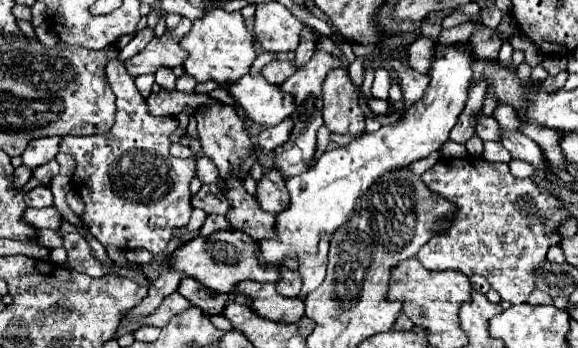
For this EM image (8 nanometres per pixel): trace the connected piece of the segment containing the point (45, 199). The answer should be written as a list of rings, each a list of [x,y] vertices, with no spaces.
[[[39,185],[25,195],[25,203],[27,203],[27,207],[35,207],[35,209],[51,207],[53,205],[53,193],[47,185]]]

